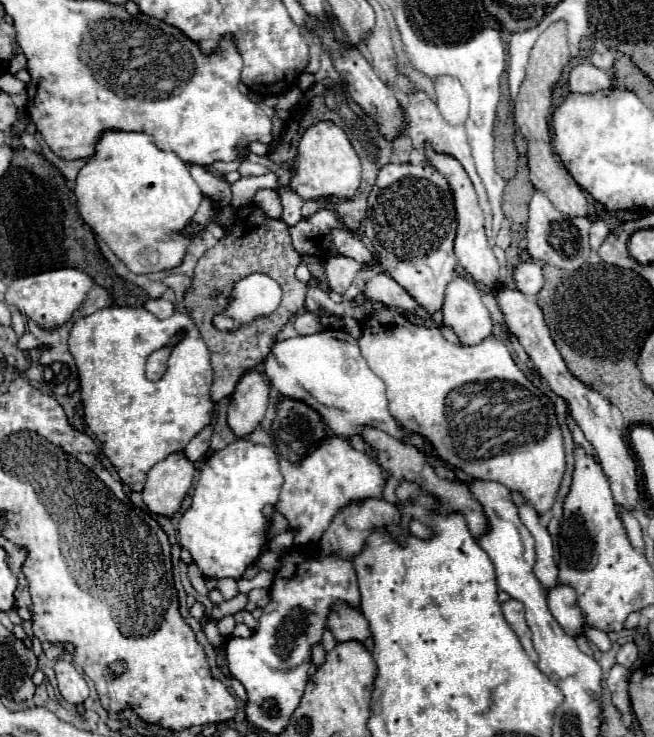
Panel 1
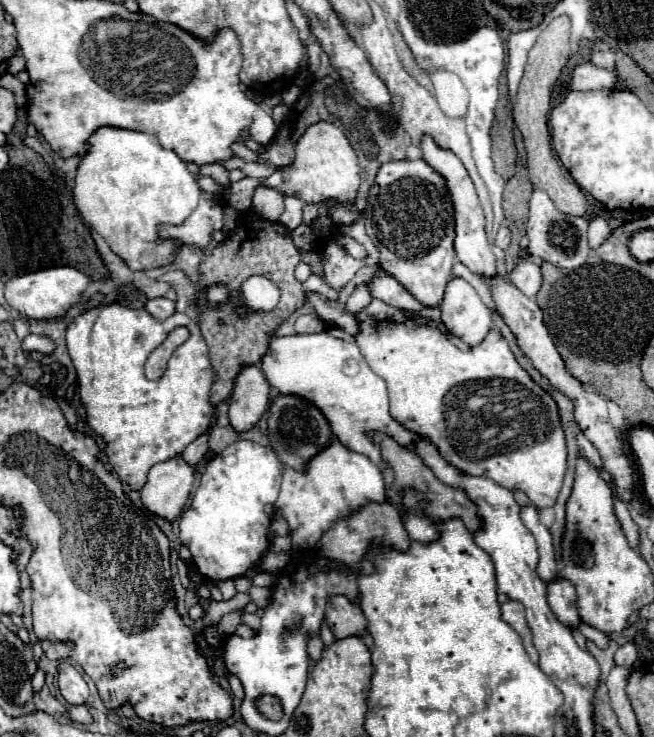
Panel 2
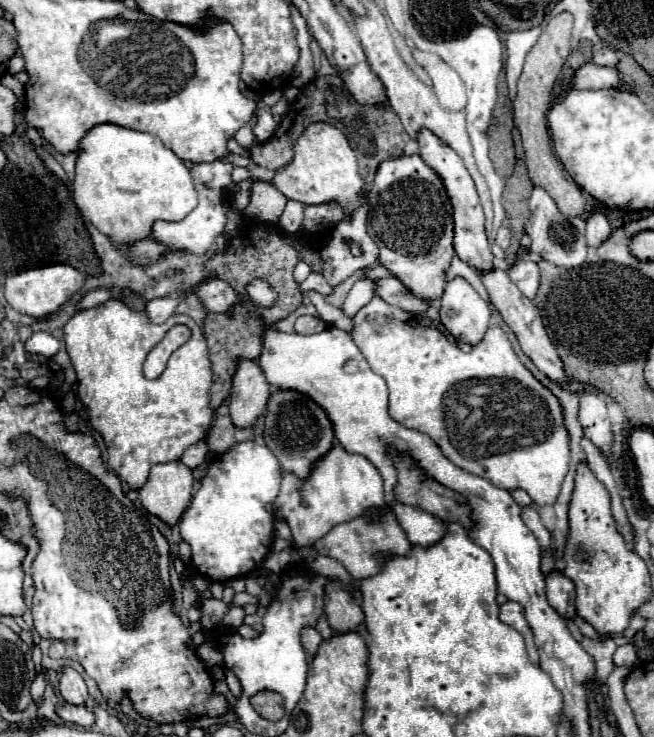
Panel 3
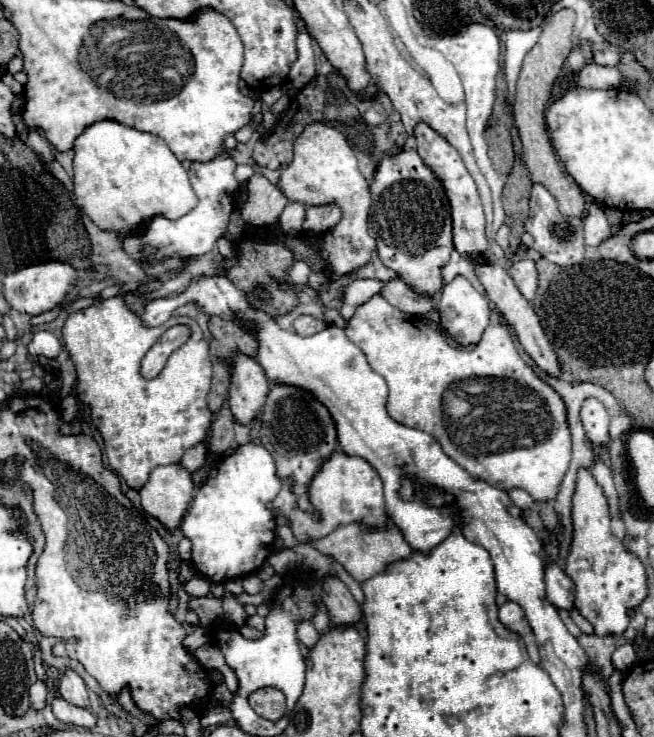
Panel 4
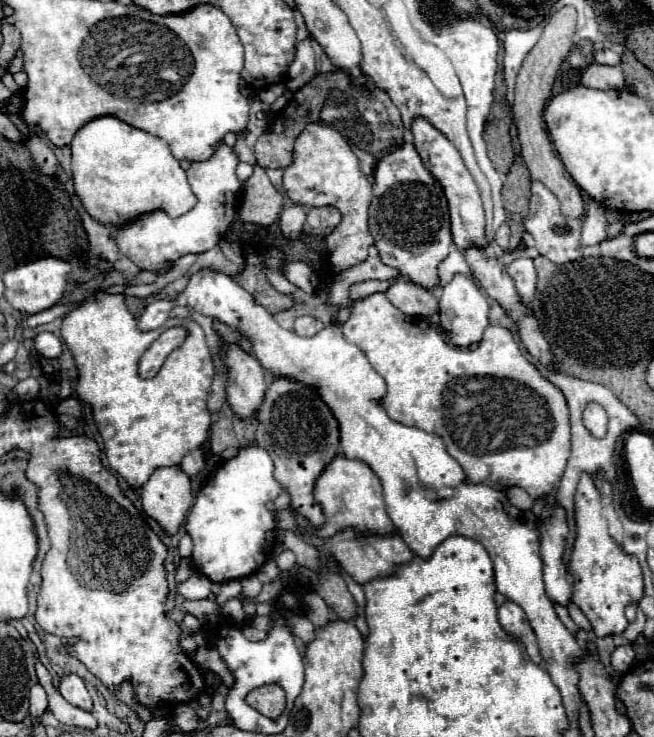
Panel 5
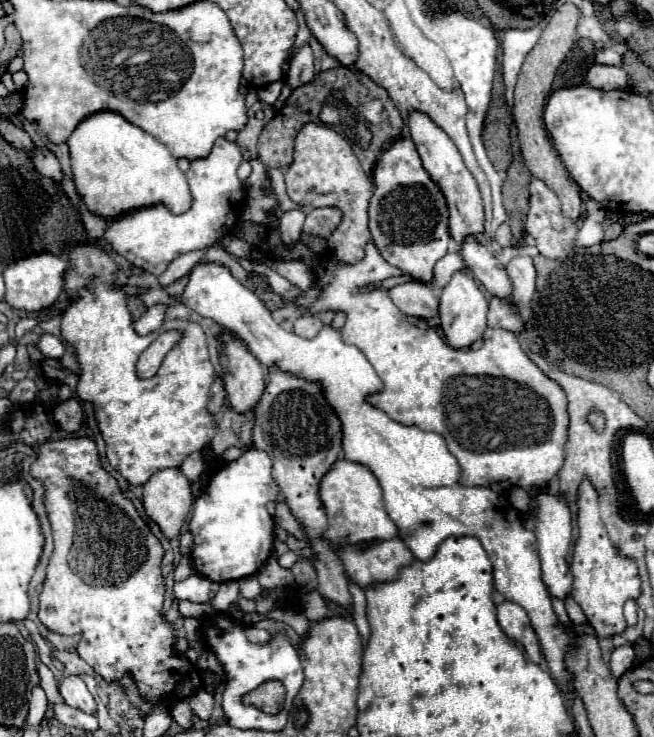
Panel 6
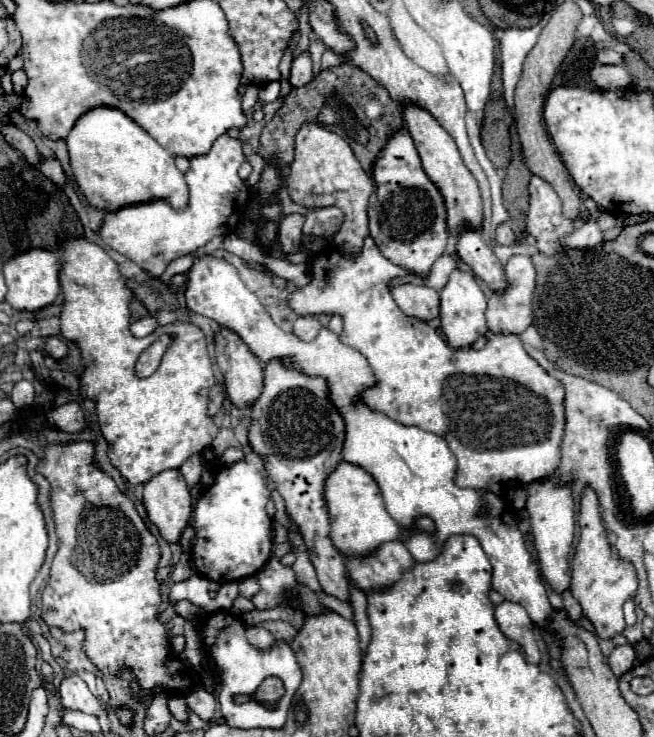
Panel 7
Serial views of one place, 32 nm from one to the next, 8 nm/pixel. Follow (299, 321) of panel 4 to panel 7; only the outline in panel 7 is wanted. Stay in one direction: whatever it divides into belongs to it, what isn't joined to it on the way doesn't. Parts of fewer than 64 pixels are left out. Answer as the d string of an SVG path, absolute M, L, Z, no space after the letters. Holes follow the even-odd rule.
M300 316L294 322L294 334L300 336L300 340L314 340L320 332L322 324L318 322L316 316Z

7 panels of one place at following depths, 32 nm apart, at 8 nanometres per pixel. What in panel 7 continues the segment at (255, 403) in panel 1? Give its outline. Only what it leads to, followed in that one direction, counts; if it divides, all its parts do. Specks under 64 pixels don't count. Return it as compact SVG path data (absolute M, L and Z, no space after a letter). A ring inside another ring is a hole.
M228 328L216 332L216 358L230 402L236 408L252 406L264 388L264 364Z

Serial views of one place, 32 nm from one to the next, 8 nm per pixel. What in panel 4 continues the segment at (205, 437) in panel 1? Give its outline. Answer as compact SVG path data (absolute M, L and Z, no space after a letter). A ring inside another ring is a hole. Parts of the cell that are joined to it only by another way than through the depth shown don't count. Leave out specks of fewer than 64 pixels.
M196 444L196 446L192 446L190 450L184 452L180 464L182 464L186 470L194 472L194 470L198 470L198 468L204 464L204 458L206 458L206 446L204 446L204 444Z

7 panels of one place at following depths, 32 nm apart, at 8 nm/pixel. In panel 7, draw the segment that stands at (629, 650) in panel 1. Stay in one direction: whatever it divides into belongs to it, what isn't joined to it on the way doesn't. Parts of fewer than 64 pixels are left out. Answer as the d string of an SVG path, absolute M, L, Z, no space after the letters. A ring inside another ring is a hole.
M630 644L614 648L614 652L608 658L608 664L610 664L614 676L622 676L624 672L628 672L634 666L634 658L636 658L634 648Z

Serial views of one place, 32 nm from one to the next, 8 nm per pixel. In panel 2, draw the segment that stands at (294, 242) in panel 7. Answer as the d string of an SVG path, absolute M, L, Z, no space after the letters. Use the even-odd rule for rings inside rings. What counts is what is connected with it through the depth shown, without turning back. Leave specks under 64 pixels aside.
M284 194L284 214L280 216L280 222L282 222L288 230L296 228L296 224L302 222L302 206L304 206L304 204L306 204L306 202L300 200L298 196L288 196L288 194Z

